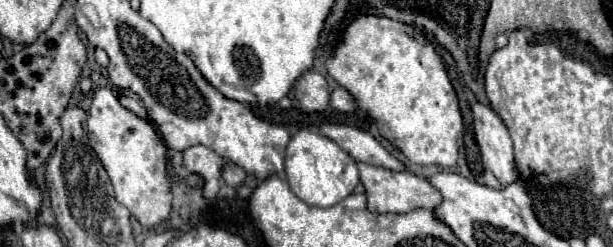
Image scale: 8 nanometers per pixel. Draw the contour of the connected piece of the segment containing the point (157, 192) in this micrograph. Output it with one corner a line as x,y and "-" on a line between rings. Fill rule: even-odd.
99,88
93,94
93,104
89,108
87,122
89,142
95,154
99,156
103,168
107,170
115,198
119,204
129,208
131,216
141,226
155,226
169,218
171,214
171,176
167,172
167,148
153,124
145,118
139,118
131,110
123,108
111,88

